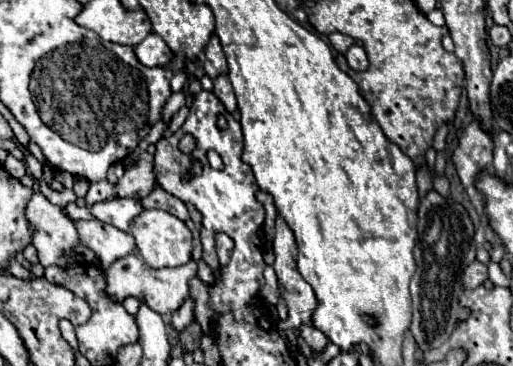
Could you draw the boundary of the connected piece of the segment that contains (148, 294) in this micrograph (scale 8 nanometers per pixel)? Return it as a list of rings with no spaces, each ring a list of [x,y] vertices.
[[[128,255],[124,259],[118,259],[108,271],[106,271],[106,293],[110,293],[110,297],[114,297],[116,301],[124,301],[126,297],[136,297],[142,301],[142,297],[146,297],[146,303],[160,315],[172,315],[174,311],[178,311],[182,307],[182,303],[188,299],[190,289],[188,289],[188,281],[196,275],[198,265],[196,261],[190,261],[186,265],[174,267],[174,269],[150,269],[144,265],[144,261],[136,255]]]

